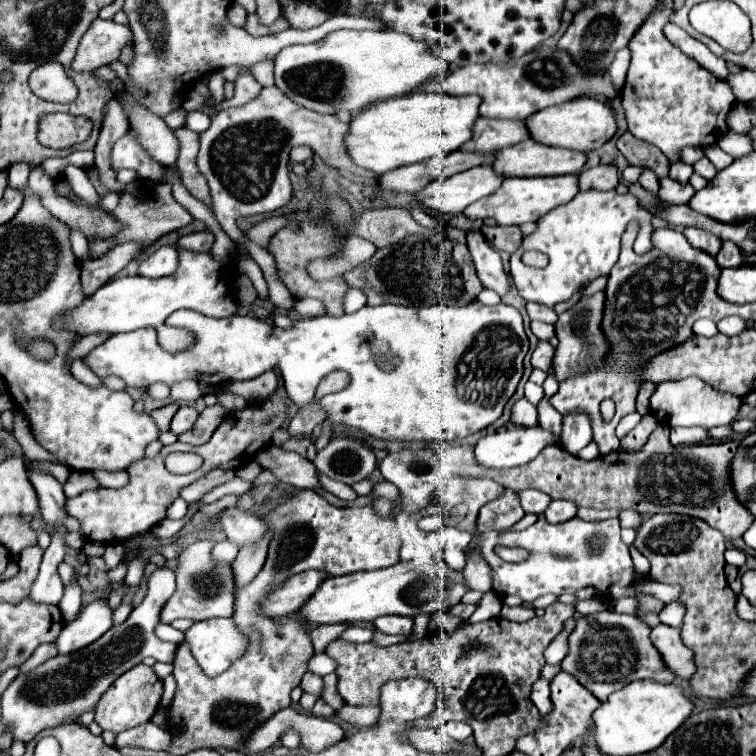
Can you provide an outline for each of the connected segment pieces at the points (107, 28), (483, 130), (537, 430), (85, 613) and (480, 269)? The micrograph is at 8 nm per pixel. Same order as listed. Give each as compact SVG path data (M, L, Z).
M93 20L87 34L81 38L77 56L71 62L71 70L89 72L99 66L111 64L119 58L121 48L131 42L129 26L117 24L113 20Z
M479 118L475 122L475 136L463 148L475 148L475 152L499 152L525 138L529 138L525 120Z
M539 424L533 428L513 426L481 438L475 446L475 456L485 468L515 468L535 460L543 448L555 444L553 432L541 428Z
M107 598L95 600L81 608L71 624L65 624L57 642L59 652L75 652L97 638L101 638L113 626L113 610Z
M469 228L469 230L465 230L465 236L467 236L467 246L469 246L469 252L475 260L477 276L479 276L481 284L503 296L509 290L509 276L503 270L497 250L493 250L487 244L481 230Z

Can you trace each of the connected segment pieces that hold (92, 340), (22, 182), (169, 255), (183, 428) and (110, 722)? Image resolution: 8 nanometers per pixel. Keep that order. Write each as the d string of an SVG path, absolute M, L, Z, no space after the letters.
M89 334L83 340L77 340L73 344L73 348L69 350L69 362L73 362L77 356L87 356L93 348L97 348L99 344L103 344L109 336L107 334Z
M26 163L13 164L9 168L9 186L13 188L25 188L27 186L27 176L31 172L31 166Z
M161 246L151 256L141 260L139 264L139 276L147 278L161 278L169 276L177 268L177 250L173 246Z
M181 406L177 410L177 414L173 416L173 420L171 420L171 432L175 432L179 436L179 434L191 430L197 416L199 416L199 412L193 406Z
M139 664L139 666L131 668L129 672L125 672L123 676L119 676L115 680L115 684L111 684L109 692L103 694L103 700L95 708L95 722L103 730L109 730L115 734L125 732L129 728L135 728L139 724L145 724L155 714L159 700L161 700L161 694L163 694L163 680L157 678L153 668Z

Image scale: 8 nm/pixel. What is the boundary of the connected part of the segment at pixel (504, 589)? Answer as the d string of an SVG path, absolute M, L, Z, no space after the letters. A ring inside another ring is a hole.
M543 516L529 526L527 530L515 532L515 530L505 530L505 532L483 532L479 540L473 540L479 548L483 558L491 564L493 568L493 592L499 596L509 596L517 594L521 596L527 604L533 602L535 598L543 594L575 594L581 588L595 588L597 594L601 594L607 600L619 600L619 598L635 598L639 612L637 616L643 616L647 612L659 614L665 604L651 596L637 592L637 584L651 582L653 578L649 574L637 574L633 568L633 560L629 554L629 546L621 540L619 534L619 518L609 518L609 520L595 520L587 522L581 518L571 518L561 524L549 524ZM497 546L509 546L509 548L525 548L529 552L529 558L519 564L511 564L501 560L495 554Z

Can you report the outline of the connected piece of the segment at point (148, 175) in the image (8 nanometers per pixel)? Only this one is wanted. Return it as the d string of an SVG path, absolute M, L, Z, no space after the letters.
M129 130L123 138L119 138L111 152L111 166L113 170L135 170L141 180L161 182L165 166L157 160L153 160L147 150L137 142L137 136L133 130Z

